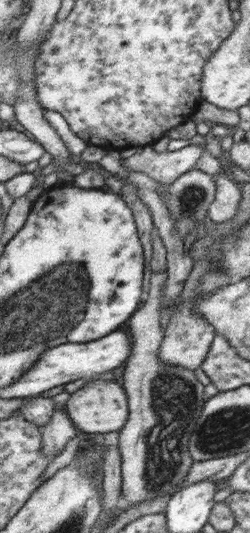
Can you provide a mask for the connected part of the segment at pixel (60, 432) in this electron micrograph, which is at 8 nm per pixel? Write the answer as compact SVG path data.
M60 407L57 412L52 412L52 418L39 428L43 437L44 456L55 457L65 448L65 444L75 436L75 428L69 417Z

